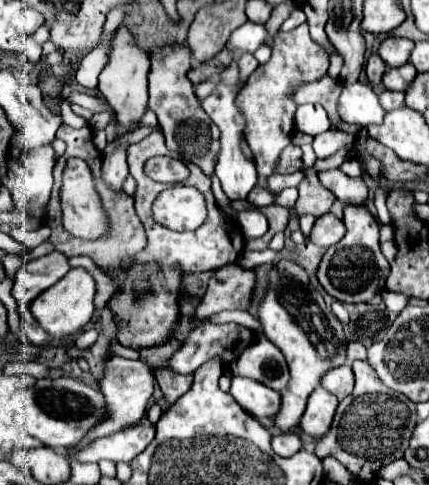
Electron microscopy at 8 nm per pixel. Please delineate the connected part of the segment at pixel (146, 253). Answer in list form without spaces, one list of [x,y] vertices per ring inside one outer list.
[[[152,132],[148,138],[144,138],[138,144],[132,144],[128,148],[130,174],[138,182],[138,188],[136,188],[136,194],[134,194],[136,214],[138,214],[138,218],[140,218],[140,222],[146,230],[146,236],[148,236],[146,248],[142,252],[138,252],[136,258],[132,258],[132,264],[136,264],[138,272],[142,272],[142,274],[122,274],[120,268],[102,270],[106,276],[110,276],[118,282],[118,290],[108,300],[108,306],[114,312],[114,322],[116,322],[116,328],[118,328],[116,330],[118,340],[120,340],[120,344],[134,348],[134,350],[162,346],[166,340],[172,338],[172,332],[174,332],[174,328],[180,320],[178,292],[180,292],[180,282],[182,282],[184,274],[212,272],[212,270],[218,270],[220,266],[232,264],[232,262],[238,260],[238,256],[244,248],[244,236],[242,236],[240,226],[222,218],[222,214],[218,212],[218,208],[214,204],[210,178],[198,166],[194,166],[192,162],[186,162],[188,170],[190,170],[188,186],[194,186],[204,194],[206,206],[208,206],[208,220],[204,220],[204,224],[196,232],[170,232],[170,230],[156,226],[156,222],[152,222],[150,206],[152,206],[154,198],[158,196],[158,192],[162,192],[168,186],[150,180],[144,174],[144,162],[148,158],[158,156],[161,153],[167,156],[172,154],[164,144],[162,132]]]

